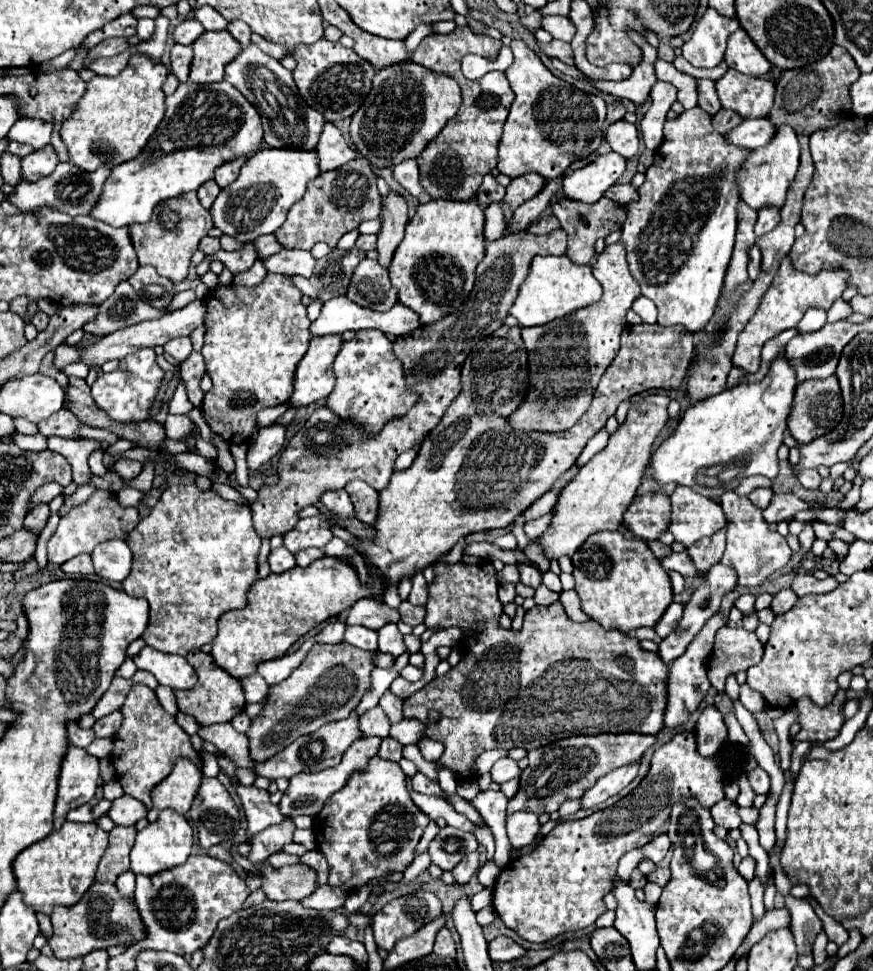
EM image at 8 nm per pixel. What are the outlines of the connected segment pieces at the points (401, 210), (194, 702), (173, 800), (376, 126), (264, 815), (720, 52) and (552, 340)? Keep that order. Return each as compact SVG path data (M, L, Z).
M396 192L382 198L382 230L378 232L378 262L388 268L394 250L404 238L404 228L408 224L408 206L404 198Z
M190 650L188 662L192 664L192 668L198 674L198 684L190 690L174 690L180 712L194 716L200 726L210 726L210 724L218 724L218 722L230 722L238 712L244 710L246 702L244 702L244 690L242 690L240 682L236 678L232 678L230 674L226 674L214 662L214 658L210 654L206 654L202 650Z
M180 758L174 764L168 778L164 778L152 790L154 808L148 812L148 820L154 822L158 818L158 814L166 808L186 814L198 794L200 784L202 784L202 770L188 758Z
M416 62L394 64L378 70L366 102L350 122L350 138L356 150L376 168L392 168L406 158L418 158L444 124L458 112L460 88L448 78L430 72Z
M238 784L236 792L244 804L244 812L246 812L246 820L248 820L248 838L252 838L260 830L264 830L272 824L280 824L284 820L278 806L270 804L270 800L268 800L270 794L266 790L258 790L256 786Z
M708 8L692 38L682 46L682 56L696 68L714 68L724 58L728 36L738 28L736 18L724 18Z
M622 242L606 246L592 266L592 272L604 290L594 306L586 306L586 310L578 310L578 314L570 314L570 318L558 318L558 322L550 322L550 326L534 326L534 330L522 328L522 340L530 360L530 392L510 416L510 424L516 430L560 432L572 428L590 406L590 398L602 374L618 354L620 334L626 328L626 312L640 296L640 284L628 270L626 246L622 246Z

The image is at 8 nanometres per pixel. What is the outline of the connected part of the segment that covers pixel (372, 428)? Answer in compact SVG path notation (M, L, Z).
M360 330L350 342L344 342L332 370L336 386L326 398L326 406L342 420L354 420L360 424L366 436L376 436L386 422L408 414L420 398L418 392L406 386L402 362L394 356L392 342L380 330Z

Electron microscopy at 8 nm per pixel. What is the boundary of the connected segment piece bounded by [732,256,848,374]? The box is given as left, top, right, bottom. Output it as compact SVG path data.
M786 256L782 262L780 262L780 268L768 288L768 292L764 294L756 314L750 318L750 322L746 324L746 328L740 332L738 336L738 344L736 344L736 352L734 352L734 366L744 370L744 372L756 372L758 366L760 366L760 352L762 352L762 346L778 336L780 332L788 330L788 328L794 328L800 320L802 320L802 314L808 310L808 308L822 308L822 310L830 310L830 306L842 296L844 288L846 288L846 278L848 278L848 272L846 270L830 270L830 272L820 272L816 276L810 276L810 274L804 274L804 272L798 272L790 258Z

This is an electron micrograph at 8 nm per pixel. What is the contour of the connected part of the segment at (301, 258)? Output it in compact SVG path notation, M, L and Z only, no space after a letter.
M282 250L262 260L268 272L278 272L286 276L310 278L316 266L316 258L308 250Z

